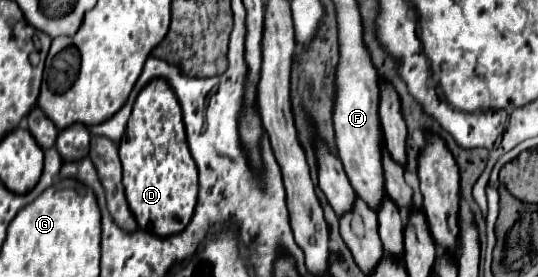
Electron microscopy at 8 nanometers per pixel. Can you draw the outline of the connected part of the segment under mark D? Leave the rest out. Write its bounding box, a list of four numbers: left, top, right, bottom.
[118,79,198,237]

